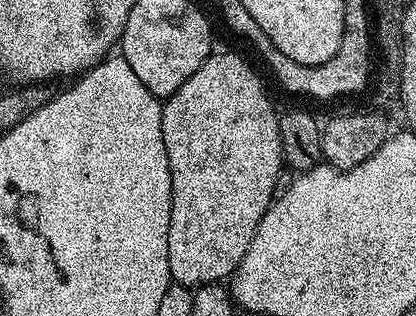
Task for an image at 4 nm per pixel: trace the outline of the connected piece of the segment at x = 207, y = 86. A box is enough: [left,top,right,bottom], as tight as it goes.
[161,52,284,288]

